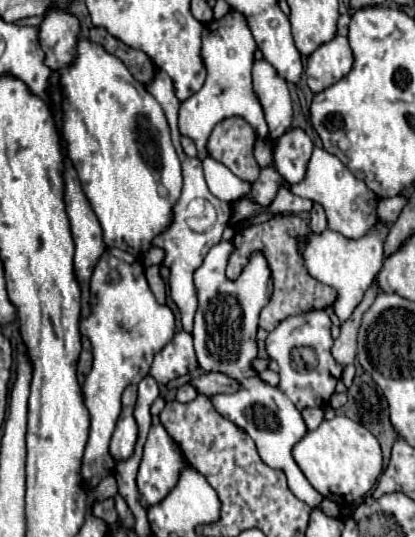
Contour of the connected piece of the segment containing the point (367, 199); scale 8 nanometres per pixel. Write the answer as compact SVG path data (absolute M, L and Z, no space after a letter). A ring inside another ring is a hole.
M323 148L313 150L305 180L289 186L289 190L301 198L311 198L317 204L321 204L327 212L329 228L341 232L347 238L365 236L373 226L373 220L377 220L377 214L375 214L377 196L363 184L363 180L355 178L353 172L337 156L325 152Z

